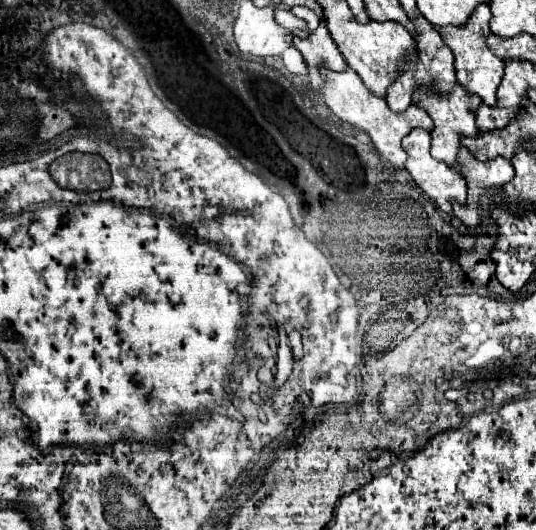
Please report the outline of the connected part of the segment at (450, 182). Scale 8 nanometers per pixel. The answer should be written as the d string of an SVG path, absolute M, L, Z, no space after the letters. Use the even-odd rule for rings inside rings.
M412 129L410 135L406 135L402 139L402 149L408 153L406 169L414 177L416 185L424 193L428 193L444 213L452 213L452 205L450 205L452 199L458 201L458 203L464 203L466 201L466 181L464 181L464 177L462 175L456 175L456 171L452 171L452 167L448 167L446 163L436 161L430 155L430 133L428 131L424 131L424 129Z

